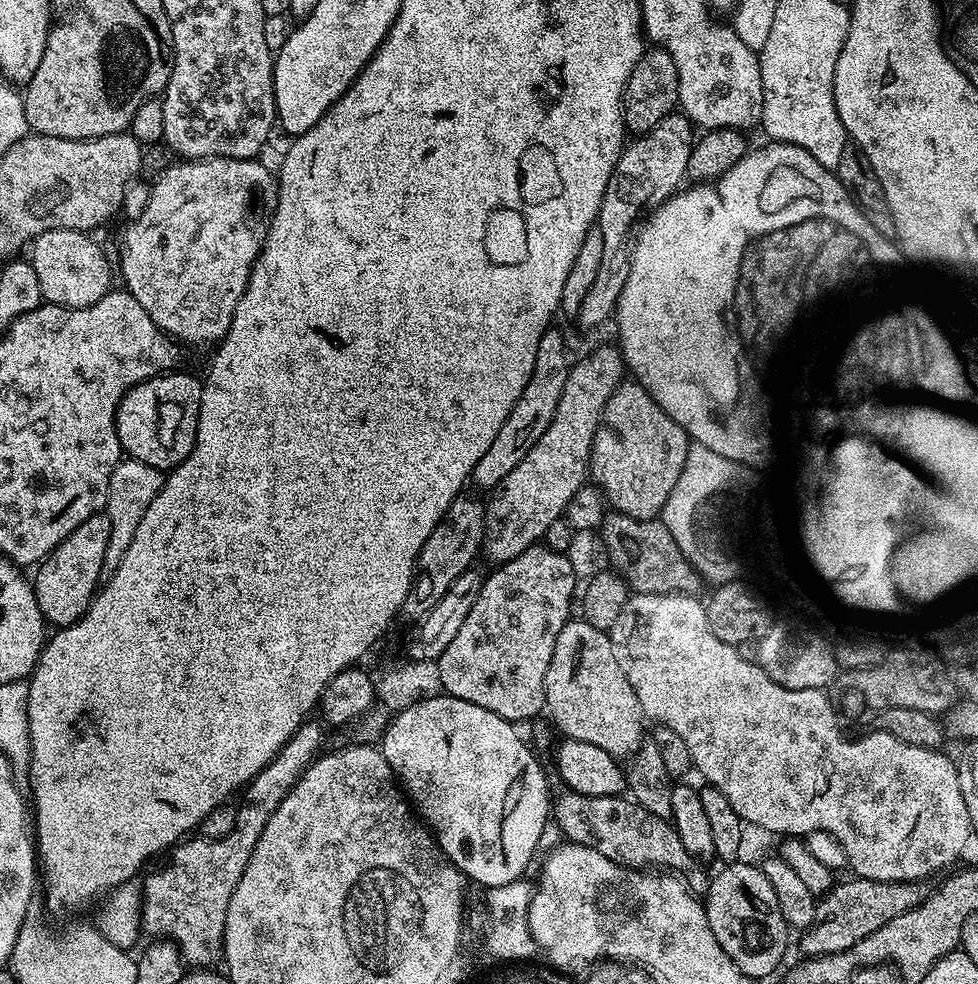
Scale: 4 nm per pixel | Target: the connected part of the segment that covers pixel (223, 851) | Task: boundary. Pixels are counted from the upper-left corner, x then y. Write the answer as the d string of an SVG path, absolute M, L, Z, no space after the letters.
M305 722L298 726L298 730L293 734L291 739L284 744L282 750L274 757L274 759L263 768L257 776L251 780L249 784L243 789L242 797L244 796L244 801L238 804L236 808L236 821L234 822L234 830L230 830L230 834L226 834L226 838L218 838L217 840L206 840L203 838L188 838L183 842L175 845L171 849L168 864L164 864L152 877L148 880L148 885L143 885L142 897L143 897L143 907L141 908L141 922L142 928L145 933L152 935L152 938L160 937L166 940L171 940L172 943L177 944L180 948L180 955L183 956L185 965L188 966L212 966L212 964L221 959L222 956L222 945L224 943L224 927L226 926L226 910L230 906L230 898L234 894L234 890L238 886L238 878L242 878L242 870L246 870L246 862L250 862L250 854L254 854L254 846L258 846L258 838L262 838L262 830L266 830L266 822L270 822L270 818L274 818L274 810L278 810L278 806L282 806L282 802L286 798L286 794L290 794L292 787L300 781L300 776L306 769L308 769L309 764L313 760L317 759L320 747L324 744L324 728L323 723L312 724L313 722Z

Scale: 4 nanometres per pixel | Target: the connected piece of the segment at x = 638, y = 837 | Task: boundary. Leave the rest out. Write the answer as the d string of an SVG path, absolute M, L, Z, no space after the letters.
M567 790L561 793L557 800L555 797L551 801L550 812L556 826L569 841L598 850L598 854L616 864L623 864L625 868L667 870L681 877L693 894L703 893L707 889L709 873L704 873L700 869L703 867L690 854L686 854L682 838L678 838L676 829L668 820L658 818L658 814L650 814L650 810L623 795L583 796Z

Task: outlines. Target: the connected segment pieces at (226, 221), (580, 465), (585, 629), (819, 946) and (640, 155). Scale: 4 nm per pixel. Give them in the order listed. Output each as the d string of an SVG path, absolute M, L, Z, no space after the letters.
M211 156L205 160L185 160L174 162L160 176L155 177L154 183L151 185L151 196L149 204L142 212L142 216L136 220L128 220L124 225L125 228L120 232L120 268L118 264L118 272L124 275L123 287L138 302L138 306L142 306L142 310L146 310L146 314L150 314L150 318L157 326L162 329L173 341L181 340L184 344L209 344L215 346L223 340L226 330L230 330L230 322L234 310L238 306L238 302L242 298L242 294L248 285L248 279L252 273L252 267L256 261L256 255L260 253L260 245L262 243L261 233L252 229L252 192L256 192L256 196L260 200L268 200L268 202L276 199L276 182L277 177L264 164L259 164L259 159L239 160L238 158L226 158L225 156Z
M615 343L604 344L588 352L568 369L558 410L546 434L530 446L530 454L502 478L497 488L491 489L492 501L484 509L483 555L489 556L493 565L499 566L518 558L527 548L541 543L550 522L561 519L570 498L579 488L585 487L588 476L588 459L592 453L592 439L600 424L600 411L612 391L625 379L626 365Z
M569 620L559 631L554 654L550 658L550 670L546 670L544 703L547 715L552 715L551 723L557 729L560 727L569 740L590 742L590 746L598 746L617 758L631 758L645 743L646 717L638 702L638 694L634 694L634 686L626 682L626 674L622 674L622 666L618 666L611 635L584 620Z
M851 878L845 884L835 883L829 892L819 897L816 917L810 927L803 929L800 948L805 957L830 956L853 948L862 938L882 930L886 922L902 918L911 908L919 908L930 895L927 883L919 880L878 882Z
M677 110L662 118L662 122L654 126L654 130L637 135L625 143L610 174L606 194L602 194L600 212L596 215L595 227L602 230L602 258L594 282L591 283L586 298L582 298L578 317L578 323L582 327L596 328L607 316L609 319L615 313L622 286L626 284L626 274L630 274L632 254L626 249L634 232L634 225L653 208L663 204L685 183L683 180L688 176L688 163L694 143L692 131L692 121Z

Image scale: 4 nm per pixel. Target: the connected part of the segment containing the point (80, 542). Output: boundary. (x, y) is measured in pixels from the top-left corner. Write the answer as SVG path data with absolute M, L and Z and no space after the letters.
M97 514L86 518L78 530L69 534L46 559L40 561L35 569L34 587L40 612L49 625L67 626L82 618L101 583L106 546L110 546L110 518L107 514Z

